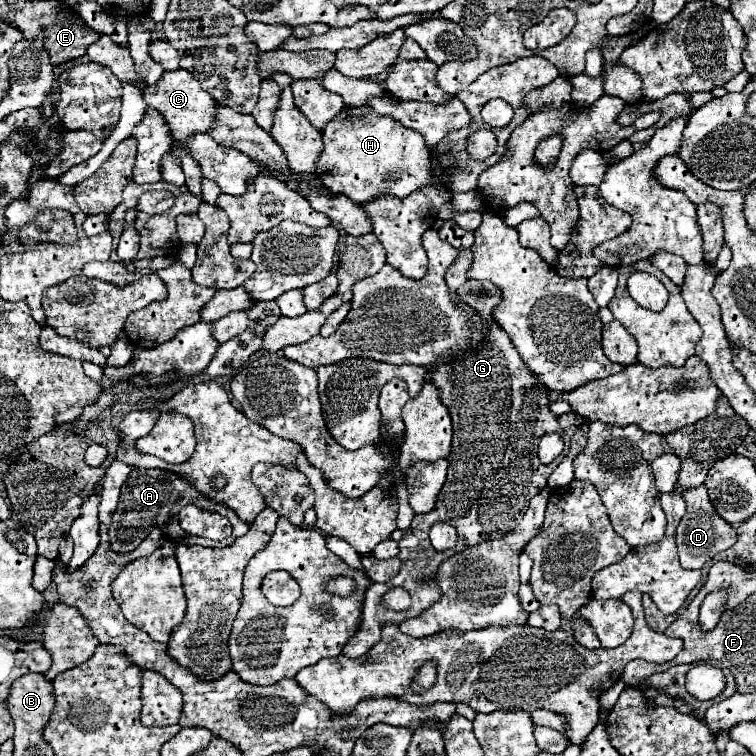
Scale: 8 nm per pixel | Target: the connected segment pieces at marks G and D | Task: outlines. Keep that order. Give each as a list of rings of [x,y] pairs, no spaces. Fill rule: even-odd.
[[[494,287],[494,297],[490,295],[488,299],[478,299],[470,293],[468,299],[460,299],[462,305],[472,307],[484,321],[486,321],[486,333],[482,337],[480,343],[464,343],[464,347],[456,347],[452,351],[450,357],[440,359],[440,363],[436,363],[428,375],[428,381],[438,389],[440,401],[448,407],[450,415],[452,415],[452,427],[454,427],[454,437],[452,437],[452,451],[448,455],[448,477],[444,487],[440,489],[438,495],[438,503],[436,509],[424,515],[416,515],[412,521],[410,531],[406,531],[404,539],[398,543],[400,545],[400,559],[402,563],[410,563],[406,573],[400,573],[396,579],[390,579],[388,585],[390,587],[402,587],[408,593],[416,587],[420,587],[418,579],[420,575],[426,577],[426,581],[432,581],[432,577],[438,571],[438,565],[452,557],[454,553],[478,545],[484,539],[498,539],[502,535],[506,535],[508,531],[512,531],[520,519],[524,517],[524,511],[528,511],[528,503],[532,497],[536,497],[544,487],[546,481],[550,477],[550,473],[556,469],[556,465],[560,463],[562,457],[558,457],[554,463],[550,465],[542,465],[538,461],[538,441],[542,435],[546,433],[562,433],[562,427],[558,425],[558,417],[552,415],[552,411],[548,411],[548,389],[544,387],[544,383],[540,383],[540,379],[536,379],[536,375],[532,375],[532,371],[528,371],[528,365],[522,363],[520,353],[516,351],[516,347],[512,345],[512,339],[508,337],[508,333],[496,323],[496,319],[492,319],[492,311],[500,305],[500,289]],[[438,521],[448,521],[456,527],[458,531],[458,543],[454,549],[450,551],[434,551],[434,547],[430,545],[428,539],[428,531],[434,523]]]
[[[676,483],[674,487],[674,493],[684,497],[688,509],[684,513],[684,517],[680,519],[678,523],[678,529],[676,529],[676,543],[678,543],[678,555],[680,555],[680,565],[684,569],[702,569],[702,565],[712,559],[716,553],[732,547],[738,539],[736,535],[736,529],[732,525],[728,525],[714,509],[714,505],[710,503],[710,497],[708,497],[708,491],[704,485],[696,487],[696,489],[684,489]]]

